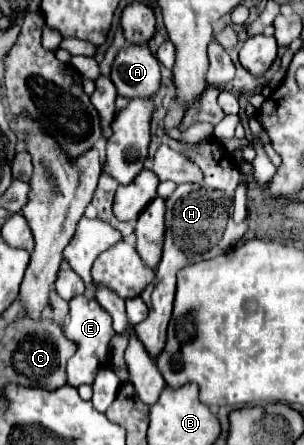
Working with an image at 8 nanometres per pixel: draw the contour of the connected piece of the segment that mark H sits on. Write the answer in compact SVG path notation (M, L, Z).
M208 136L194 146L196 150L182 150L182 154L200 166L204 180L202 184L178 184L176 190L166 198L166 234L162 260L156 268L154 282L140 296L148 306L148 318L136 326L136 336L142 340L152 358L162 352L166 342L166 326L170 322L172 300L176 292L176 272L188 264L210 260L232 250L246 232L246 226L236 226L232 220L234 190L242 180L232 154L222 148L214 136Z

